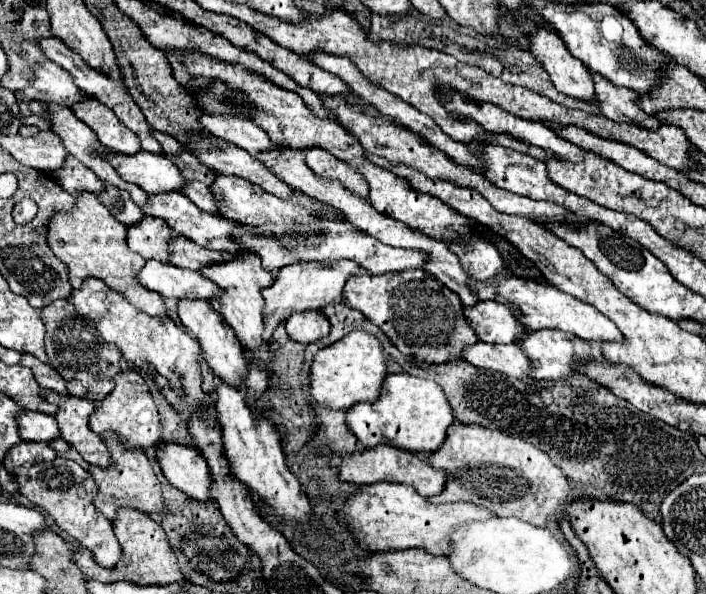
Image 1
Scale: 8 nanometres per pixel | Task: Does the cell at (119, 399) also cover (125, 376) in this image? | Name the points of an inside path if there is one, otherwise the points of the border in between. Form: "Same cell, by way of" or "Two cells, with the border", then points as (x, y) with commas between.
Same cell, by way of (120, 388)

